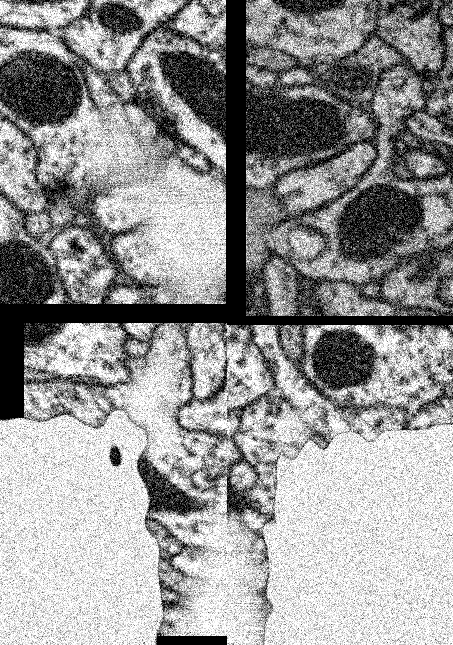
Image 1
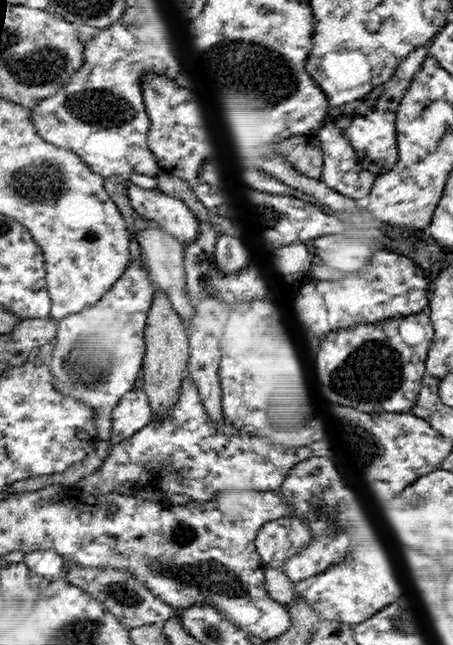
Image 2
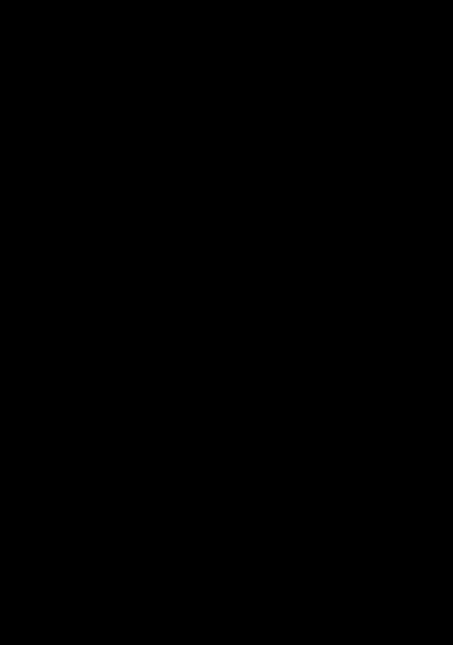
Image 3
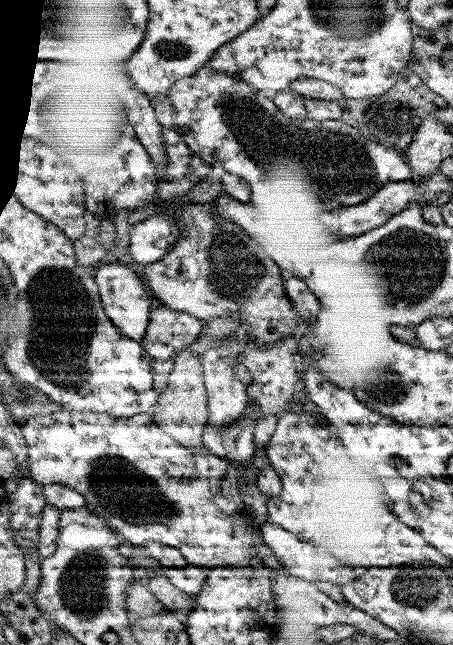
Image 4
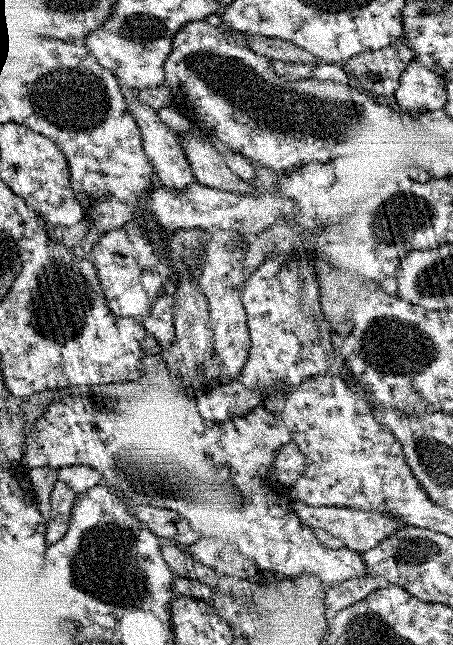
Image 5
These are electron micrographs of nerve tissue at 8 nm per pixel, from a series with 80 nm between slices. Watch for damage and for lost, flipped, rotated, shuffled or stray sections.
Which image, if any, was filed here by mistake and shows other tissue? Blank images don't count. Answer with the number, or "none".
none

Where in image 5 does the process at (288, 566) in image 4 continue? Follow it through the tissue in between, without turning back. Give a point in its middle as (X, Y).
(362, 531)

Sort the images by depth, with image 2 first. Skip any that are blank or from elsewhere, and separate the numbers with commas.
2, 5, 1, 4

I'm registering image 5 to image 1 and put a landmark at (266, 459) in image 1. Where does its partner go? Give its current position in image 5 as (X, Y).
(311, 442)

